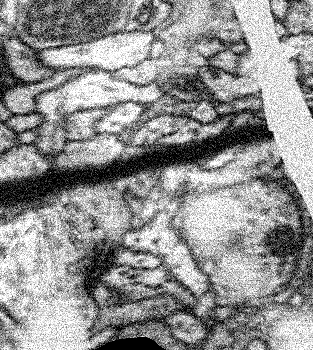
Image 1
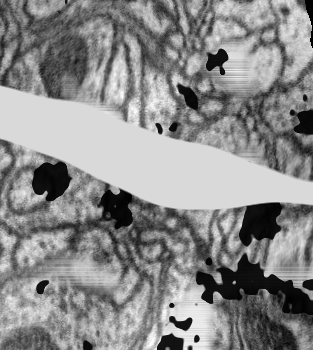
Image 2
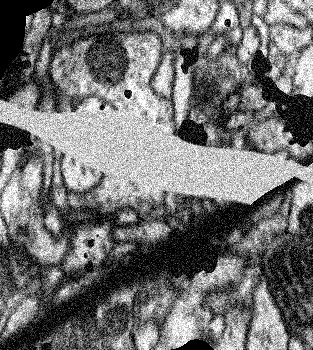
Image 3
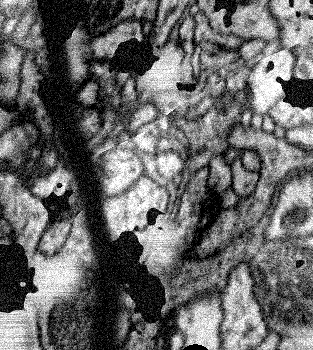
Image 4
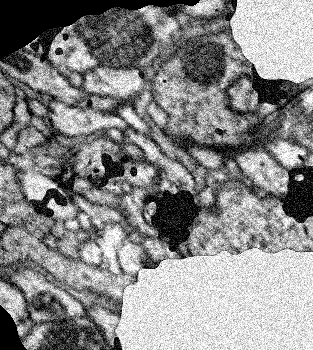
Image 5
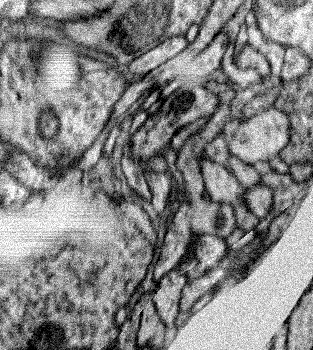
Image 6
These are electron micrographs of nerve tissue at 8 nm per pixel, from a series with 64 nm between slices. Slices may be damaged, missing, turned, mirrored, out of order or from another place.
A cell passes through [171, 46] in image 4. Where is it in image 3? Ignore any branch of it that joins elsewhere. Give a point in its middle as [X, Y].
[251, 40]

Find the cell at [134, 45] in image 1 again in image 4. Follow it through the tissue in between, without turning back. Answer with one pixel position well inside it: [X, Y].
[245, 329]

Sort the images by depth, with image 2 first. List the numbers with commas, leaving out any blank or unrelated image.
2, 3, 4, 5, 6, 1

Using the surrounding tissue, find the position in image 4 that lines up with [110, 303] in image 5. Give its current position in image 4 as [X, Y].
[234, 248]

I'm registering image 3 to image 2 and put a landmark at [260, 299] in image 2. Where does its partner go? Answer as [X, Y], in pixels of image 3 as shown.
[290, 229]

